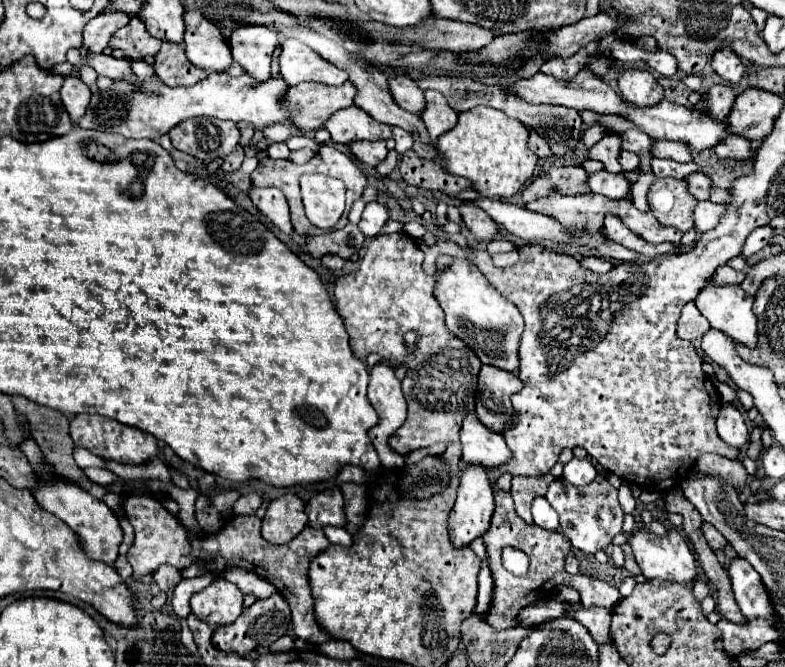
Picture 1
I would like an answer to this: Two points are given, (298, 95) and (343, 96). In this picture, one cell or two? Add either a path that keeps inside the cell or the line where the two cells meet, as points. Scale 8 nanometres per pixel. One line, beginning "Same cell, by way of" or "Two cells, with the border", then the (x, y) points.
Same cell, by way of (320, 96)

